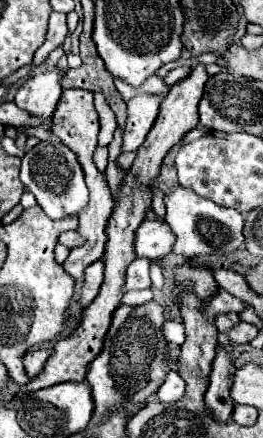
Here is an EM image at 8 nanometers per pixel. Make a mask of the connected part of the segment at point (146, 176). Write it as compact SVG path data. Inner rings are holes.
M195 66L191 70L191 74L181 80L179 84L171 86L169 94L163 98L161 108L159 108L159 116L153 124L153 128L147 134L147 140L141 144L141 148L137 150L137 158L133 162L133 166L129 168L129 172L125 174L121 186L119 186L119 194L115 200L115 208L113 208L113 216L105 228L107 234L107 244L105 244L105 254L103 254L103 262L105 262L105 280L101 284L101 290L97 294L97 298L83 310L83 320L77 326L77 330L67 336L61 338L55 346L53 346L53 354L49 356L49 360L45 362L45 370L41 370L41 376L35 376L29 380L29 384L25 384L25 392L19 392L17 398L33 392L33 390L41 390L41 388L49 388L53 384L61 384L61 382L83 382L87 372L89 372L89 364L97 358L97 354L103 348L103 340L107 336L111 318L115 308L119 308L121 298L125 294L125 270L127 266L137 258L137 254L133 252L133 236L135 230L141 226L141 222L145 220L147 210L151 208L151 188L155 186L155 178L159 176L159 168L161 162L165 158L165 154L183 140L183 136L193 130L199 124L199 114L197 114L197 104L201 100L205 82L207 82L207 72L205 66Z

